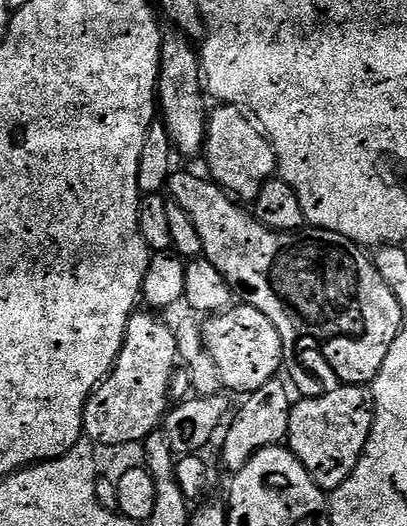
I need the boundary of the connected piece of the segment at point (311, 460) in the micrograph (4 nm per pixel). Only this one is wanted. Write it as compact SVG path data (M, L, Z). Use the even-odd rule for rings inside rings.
M339 385L336 388L336 391L327 391L324 395L316 393L300 398L292 406L285 440L286 446L299 458L301 465L305 465L309 477L313 477L324 493L336 491L350 477L353 469L357 469L357 461L362 457L365 445L373 438L371 430L375 424L375 393L370 386Z

